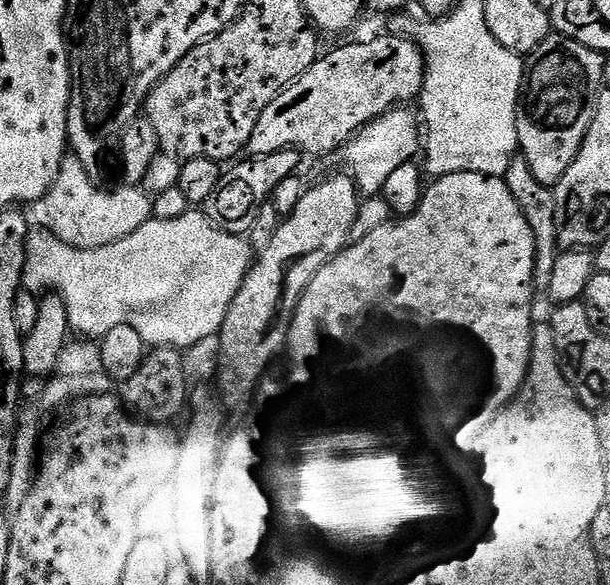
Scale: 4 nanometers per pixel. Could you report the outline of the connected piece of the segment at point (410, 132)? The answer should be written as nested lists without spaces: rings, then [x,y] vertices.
[[[400,106],[391,109],[384,116],[379,116],[373,122],[369,122],[362,128],[354,138],[343,145],[341,155],[347,163],[346,171],[350,173],[355,181],[355,187],[359,189],[360,197],[378,196],[382,193],[385,182],[389,182],[389,174],[393,174],[393,170],[397,170],[397,166],[405,166],[412,163],[416,159],[415,155],[421,152],[421,124],[415,116],[410,112],[410,107]]]

